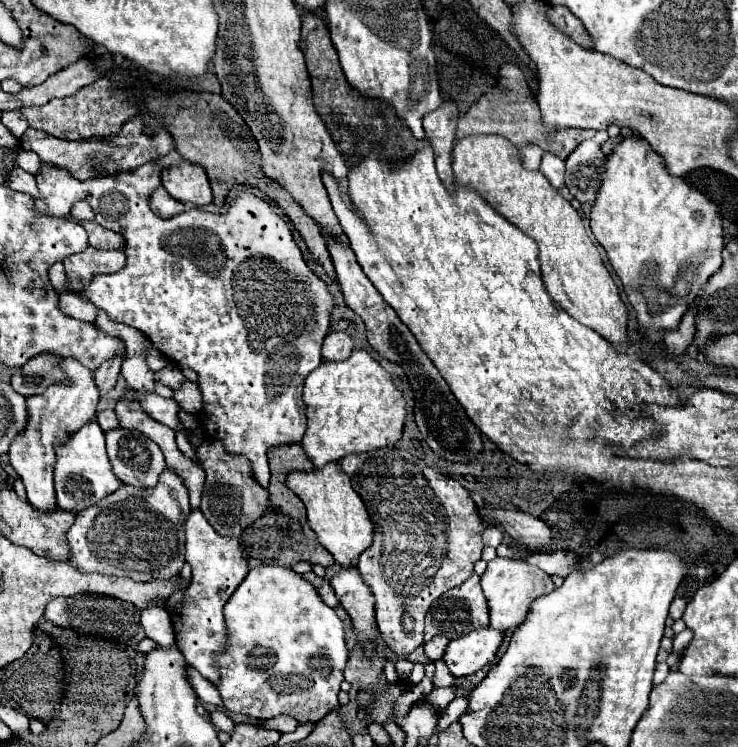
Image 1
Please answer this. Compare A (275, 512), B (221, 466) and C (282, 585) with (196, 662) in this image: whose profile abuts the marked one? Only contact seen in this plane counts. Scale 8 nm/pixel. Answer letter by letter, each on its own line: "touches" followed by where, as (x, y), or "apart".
A: touches (243, 554)
B: touches (215, 529)
C: touches (227, 626)

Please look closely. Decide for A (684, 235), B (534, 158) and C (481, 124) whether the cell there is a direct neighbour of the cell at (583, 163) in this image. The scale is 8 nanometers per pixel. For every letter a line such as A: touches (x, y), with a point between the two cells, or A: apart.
A: touches (602, 178)
B: apart
C: touches (580, 143)

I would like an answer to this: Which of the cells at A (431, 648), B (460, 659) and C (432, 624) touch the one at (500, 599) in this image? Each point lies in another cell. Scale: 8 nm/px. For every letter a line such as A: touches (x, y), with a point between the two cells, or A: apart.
A: apart
B: touches (495, 627)
C: touches (485, 599)

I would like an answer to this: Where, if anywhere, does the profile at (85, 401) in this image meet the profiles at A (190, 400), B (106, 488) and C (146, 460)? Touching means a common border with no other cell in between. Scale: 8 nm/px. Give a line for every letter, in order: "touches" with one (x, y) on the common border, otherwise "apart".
A: apart
B: touches (54, 458)
C: apart

